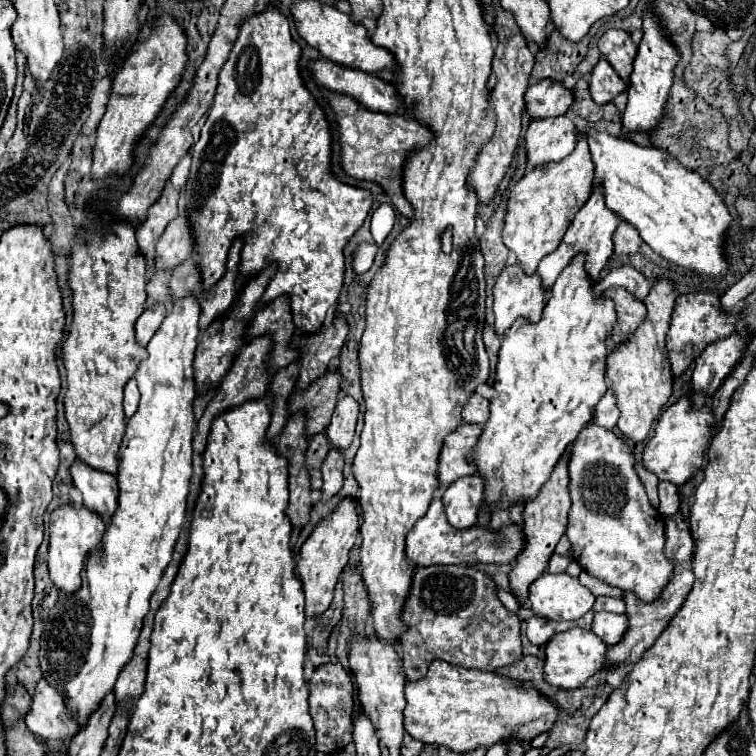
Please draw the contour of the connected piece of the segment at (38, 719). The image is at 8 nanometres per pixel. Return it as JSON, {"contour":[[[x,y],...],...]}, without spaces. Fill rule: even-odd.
{"contour":[[[45,679],[37,683],[35,697],[25,721],[35,735],[47,741],[69,741],[79,731],[77,717],[67,707],[65,697],[57,693],[57,689],[51,687]]]}

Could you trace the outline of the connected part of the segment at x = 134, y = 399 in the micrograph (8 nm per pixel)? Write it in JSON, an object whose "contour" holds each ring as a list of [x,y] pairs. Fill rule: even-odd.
{"contour":[[[131,379],[127,385],[125,385],[125,401],[123,401],[123,407],[125,407],[125,417],[133,417],[133,413],[137,411],[137,405],[139,405],[139,389],[137,389],[137,381]]]}

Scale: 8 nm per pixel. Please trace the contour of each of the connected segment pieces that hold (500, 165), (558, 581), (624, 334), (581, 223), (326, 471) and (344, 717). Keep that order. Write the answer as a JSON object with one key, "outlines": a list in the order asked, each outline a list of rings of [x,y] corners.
{"outlines":[[[[493,1],[493,9],[495,9],[495,33],[499,39],[499,47],[495,51],[495,59],[493,59],[493,73],[497,75],[497,85],[493,87],[493,91],[489,93],[489,109],[495,113],[495,133],[491,137],[491,141],[485,145],[485,149],[481,149],[475,167],[471,169],[471,177],[469,177],[469,187],[475,191],[477,199],[481,205],[489,205],[495,197],[495,191],[499,187],[499,183],[503,181],[515,151],[517,151],[517,143],[521,137],[521,119],[523,119],[523,111],[525,111],[525,91],[529,87],[529,73],[533,69],[533,53],[527,47],[525,37],[521,35],[519,25],[515,23],[513,15],[503,11],[497,1]]],[[[545,571],[529,587],[529,601],[535,615],[563,621],[583,617],[595,603],[595,595],[567,573]]],[[[607,289],[605,293],[609,293],[615,301],[615,309],[617,309],[617,329],[613,329],[607,345],[609,351],[615,351],[621,343],[625,343],[635,329],[647,319],[647,309],[641,301],[637,301],[631,293],[627,293],[625,289]]],[[[595,187],[591,197],[587,199],[587,203],[581,207],[581,211],[577,211],[577,215],[573,217],[567,233],[561,239],[561,245],[555,249],[555,253],[551,253],[549,257],[545,257],[537,269],[537,275],[543,277],[547,289],[555,283],[555,279],[559,277],[559,273],[565,269],[565,265],[577,255],[577,253],[587,253],[587,269],[589,269],[589,277],[593,277],[593,281],[597,281],[599,271],[605,267],[607,259],[613,255],[613,233],[615,229],[621,225],[621,217],[617,213],[613,213],[611,209],[607,209],[605,205],[605,195],[603,189]]],[[[331,449],[321,471],[323,471],[323,487],[321,487],[321,499],[327,501],[331,499],[335,493],[339,493],[341,485],[343,485],[343,463],[345,463],[345,455],[341,449]]],[[[327,663],[315,669],[313,677],[309,679],[309,711],[311,717],[315,719],[315,729],[317,729],[317,751],[323,753],[333,753],[341,751],[347,743],[353,741],[353,681],[351,675],[343,669],[343,665],[337,663]]]]}

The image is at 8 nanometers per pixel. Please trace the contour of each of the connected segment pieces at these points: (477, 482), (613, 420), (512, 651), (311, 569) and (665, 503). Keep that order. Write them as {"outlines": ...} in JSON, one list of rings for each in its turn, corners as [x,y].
{"outlines":[[[[469,475],[453,481],[443,493],[443,505],[447,519],[453,527],[465,529],[477,523],[477,513],[483,505],[485,479],[481,475]]],[[[609,389],[603,399],[597,403],[595,407],[595,413],[593,413],[593,423],[599,425],[599,427],[605,427],[609,431],[615,429],[617,425],[617,419],[619,419],[619,409],[615,407],[615,395],[613,391]]],[[[433,565],[421,567],[415,573],[403,613],[405,621],[409,621],[409,631],[401,637],[403,671],[409,681],[423,679],[429,663],[435,659],[459,667],[495,671],[523,657],[521,621],[515,613],[505,609],[497,589],[497,583],[477,567]]],[[[345,497],[333,509],[331,515],[321,519],[321,523],[315,527],[315,531],[309,535],[309,539],[303,543],[301,557],[297,561],[297,575],[303,583],[303,591],[305,591],[305,599],[307,599],[307,605],[305,605],[307,617],[317,617],[329,607],[335,585],[339,581],[339,575],[341,575],[343,567],[347,565],[349,549],[355,545],[359,531],[361,531],[361,503],[355,497]]],[[[661,481],[659,483],[659,511],[663,515],[673,515],[673,509],[679,507],[679,493],[677,493],[677,485],[669,483],[669,481]]]]}

